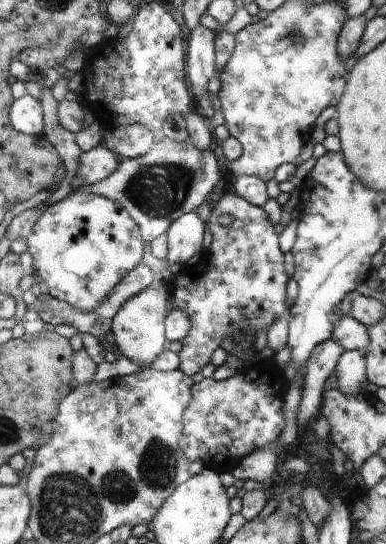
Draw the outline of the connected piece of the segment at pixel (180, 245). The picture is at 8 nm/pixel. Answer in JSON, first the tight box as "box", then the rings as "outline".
{"box":[166,213,204,267],"outline":[[[196,213],[178,217],[178,221],[174,221],[166,233],[166,263],[176,263],[182,267],[200,249],[202,235],[204,223]]]}

